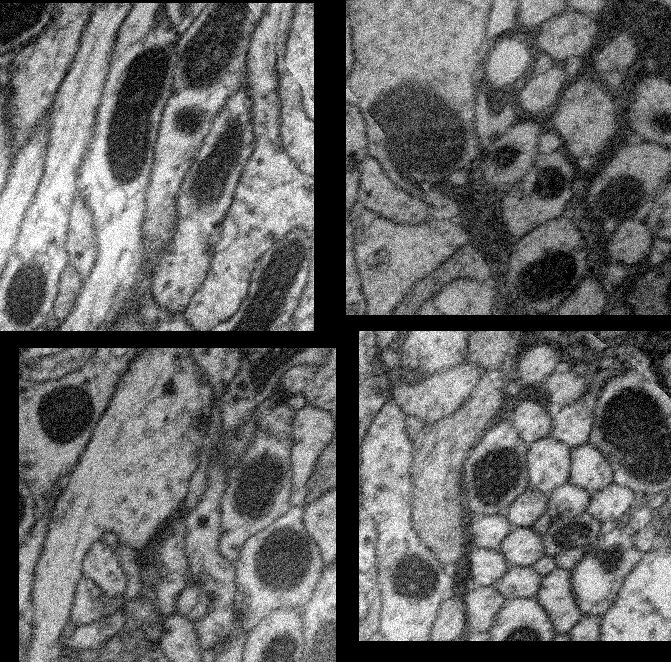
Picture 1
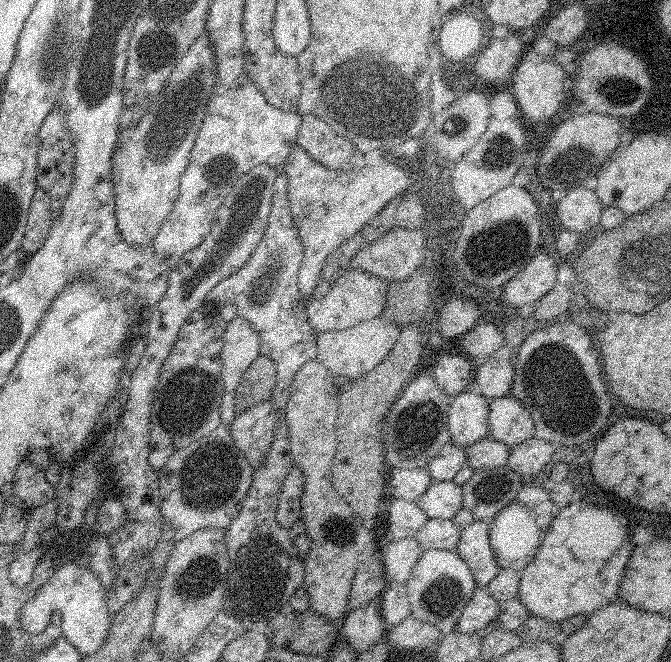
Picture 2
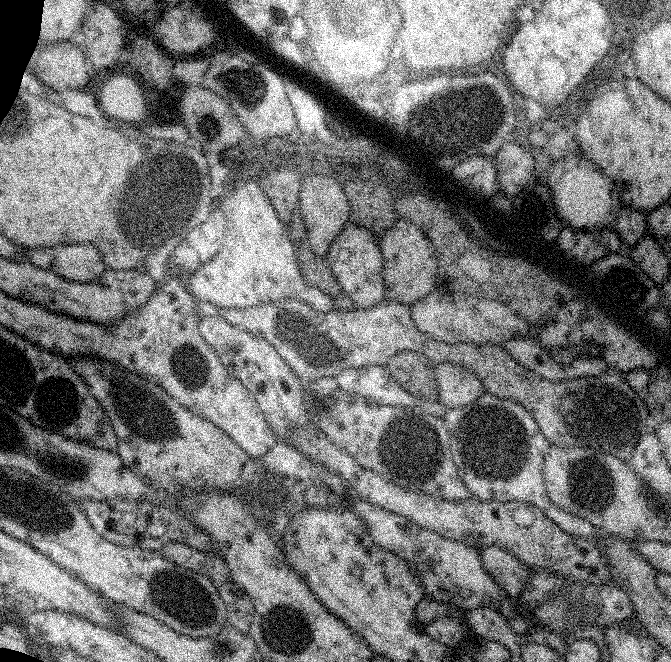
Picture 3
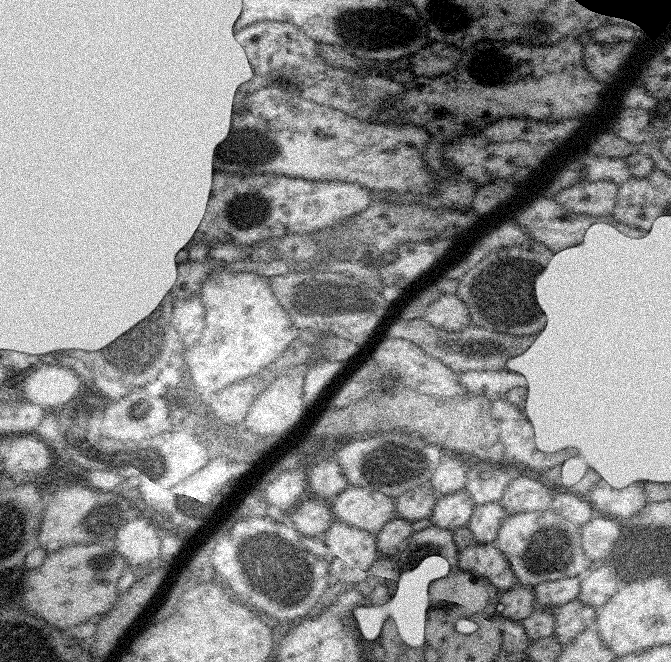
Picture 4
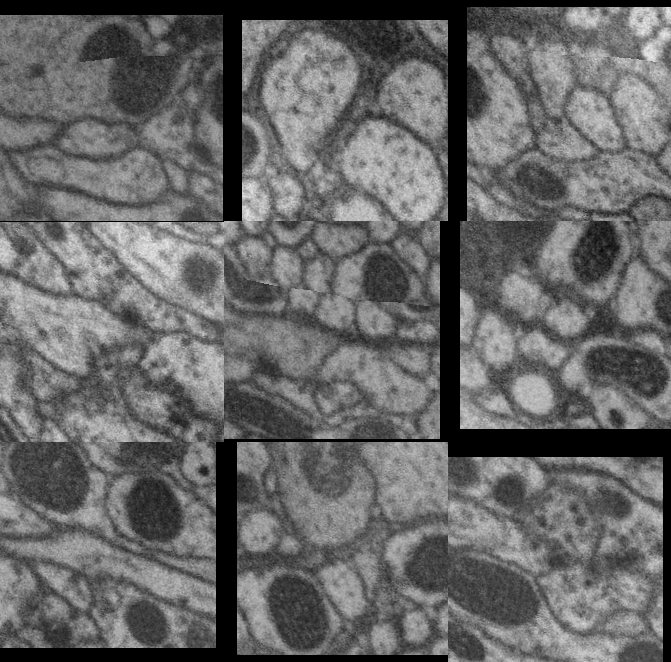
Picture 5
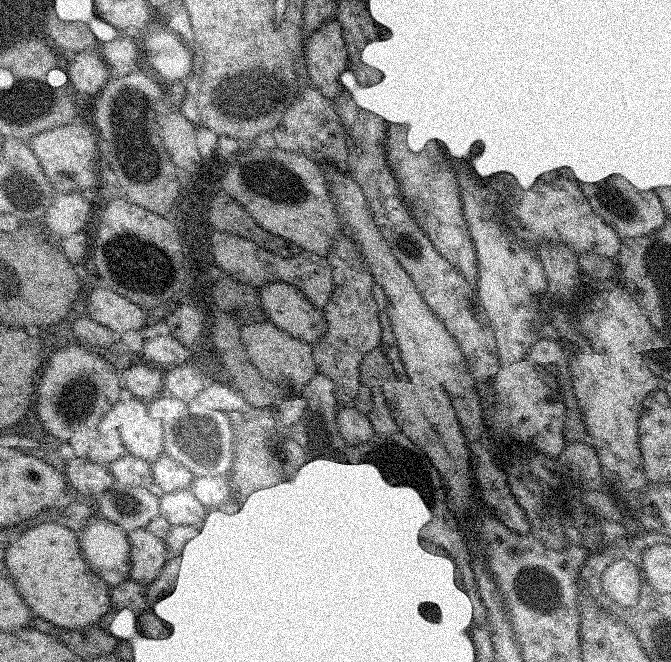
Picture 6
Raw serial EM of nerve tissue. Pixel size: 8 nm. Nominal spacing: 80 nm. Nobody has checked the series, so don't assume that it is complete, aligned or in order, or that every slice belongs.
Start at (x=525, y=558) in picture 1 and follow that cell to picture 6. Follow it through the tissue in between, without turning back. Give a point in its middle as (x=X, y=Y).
(x=180, y=508)

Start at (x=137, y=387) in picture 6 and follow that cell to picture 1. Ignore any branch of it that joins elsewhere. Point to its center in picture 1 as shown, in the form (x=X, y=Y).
(x=573, y=426)

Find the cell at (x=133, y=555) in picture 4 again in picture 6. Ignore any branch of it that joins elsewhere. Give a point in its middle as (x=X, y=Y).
(x=67, y=215)

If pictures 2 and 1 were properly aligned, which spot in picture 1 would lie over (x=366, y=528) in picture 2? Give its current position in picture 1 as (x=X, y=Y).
(x=444, y=575)

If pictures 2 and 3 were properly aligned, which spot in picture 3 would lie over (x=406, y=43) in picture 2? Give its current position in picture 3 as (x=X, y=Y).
(x=115, y=152)

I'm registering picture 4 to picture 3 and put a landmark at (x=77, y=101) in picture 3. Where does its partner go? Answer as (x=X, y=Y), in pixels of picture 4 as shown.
(x=7, y=358)

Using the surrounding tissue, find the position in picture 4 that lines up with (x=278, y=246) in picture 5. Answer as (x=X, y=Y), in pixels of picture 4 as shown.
(x=434, y=521)

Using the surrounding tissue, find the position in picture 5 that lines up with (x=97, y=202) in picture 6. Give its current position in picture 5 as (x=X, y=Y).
(x=241, y=566)

